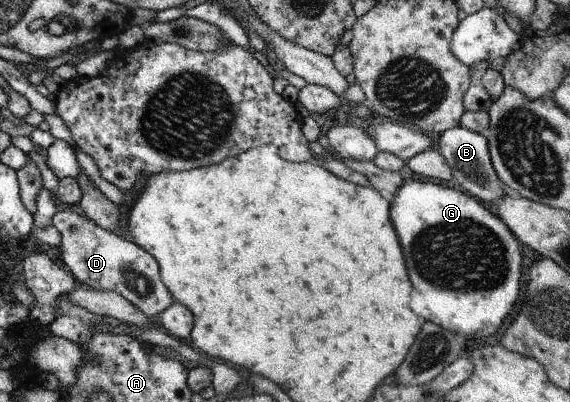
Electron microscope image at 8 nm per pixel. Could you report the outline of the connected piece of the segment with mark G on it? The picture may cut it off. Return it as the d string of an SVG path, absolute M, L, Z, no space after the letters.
M404 181L393 195L390 221L406 253L406 267L412 281L412 311L461 339L496 333L502 321L510 315L520 293L522 250L518 245L520 241L493 208L452 187L430 181Z

